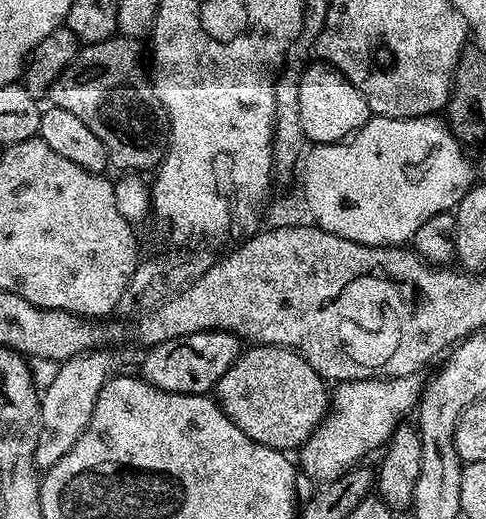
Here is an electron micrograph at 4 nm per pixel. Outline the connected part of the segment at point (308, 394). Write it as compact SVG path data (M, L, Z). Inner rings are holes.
M252 345L240 354L230 369L222 373L222 377L214 388L214 398L220 404L220 408L246 433L246 437L253 439L255 443L261 443L275 451L285 453L293 449L299 449L312 435L312 430L324 420L330 406L329 384L317 373L312 366L289 347L277 347L275 345Z

